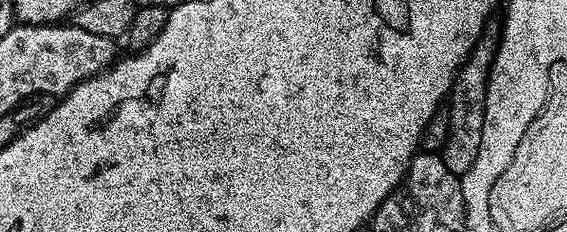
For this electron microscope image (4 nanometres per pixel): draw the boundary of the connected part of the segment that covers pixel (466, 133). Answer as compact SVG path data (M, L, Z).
M481 39L460 66L456 82L446 98L446 116L448 119L448 138L442 150L446 167L457 175L467 175L474 159L478 159L478 147L482 147L482 127L486 123L486 91L488 90L488 72L492 70L494 56L493 42Z

